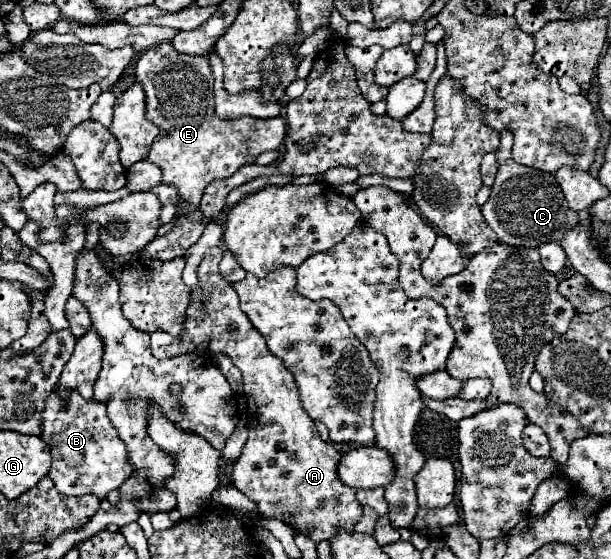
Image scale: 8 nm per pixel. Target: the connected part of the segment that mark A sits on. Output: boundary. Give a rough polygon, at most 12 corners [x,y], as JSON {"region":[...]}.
{"region":[[206,251],[184,333],[152,355],[222,353],[250,437],[232,485],[314,543],[354,531],[356,489]]}

